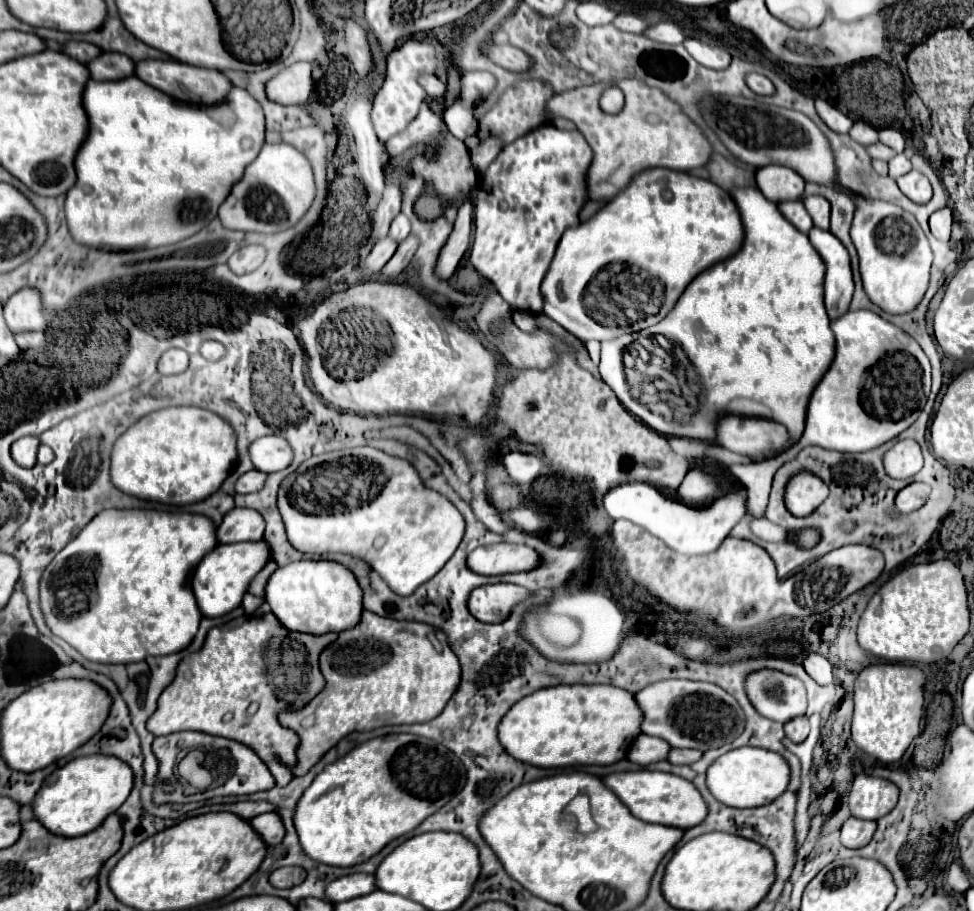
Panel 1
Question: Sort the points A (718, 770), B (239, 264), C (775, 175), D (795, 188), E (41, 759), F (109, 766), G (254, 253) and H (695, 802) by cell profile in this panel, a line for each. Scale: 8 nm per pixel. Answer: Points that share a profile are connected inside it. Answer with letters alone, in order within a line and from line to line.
A
B G
C D
E
F
H

